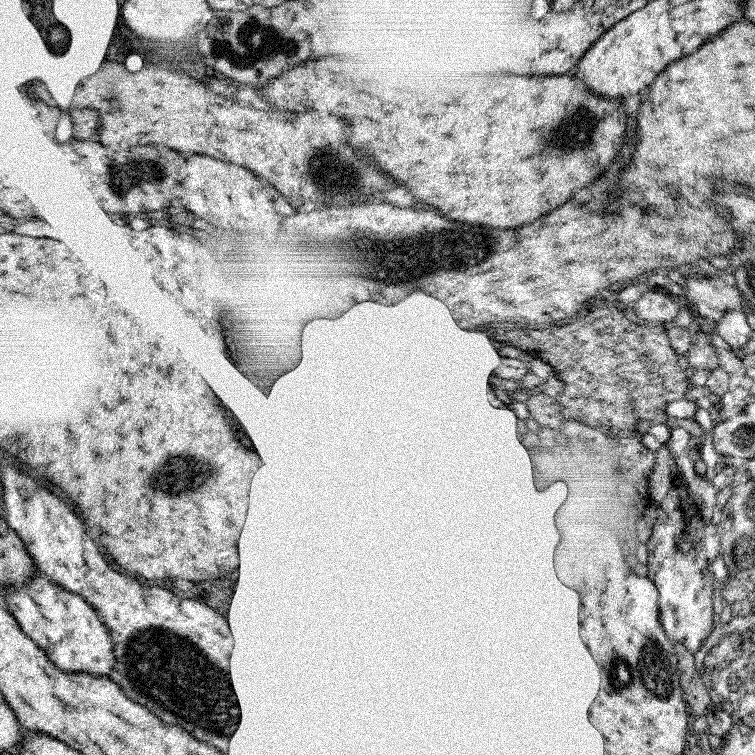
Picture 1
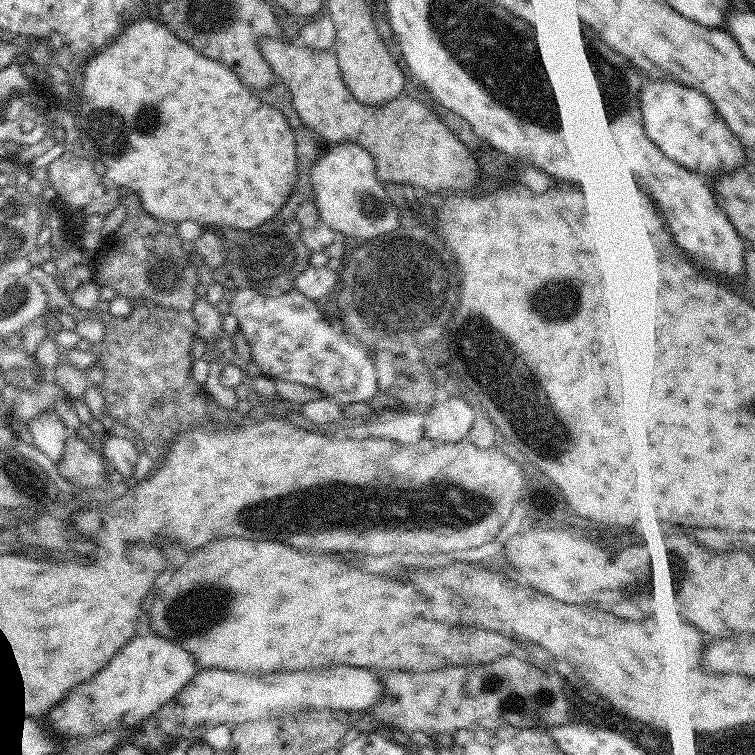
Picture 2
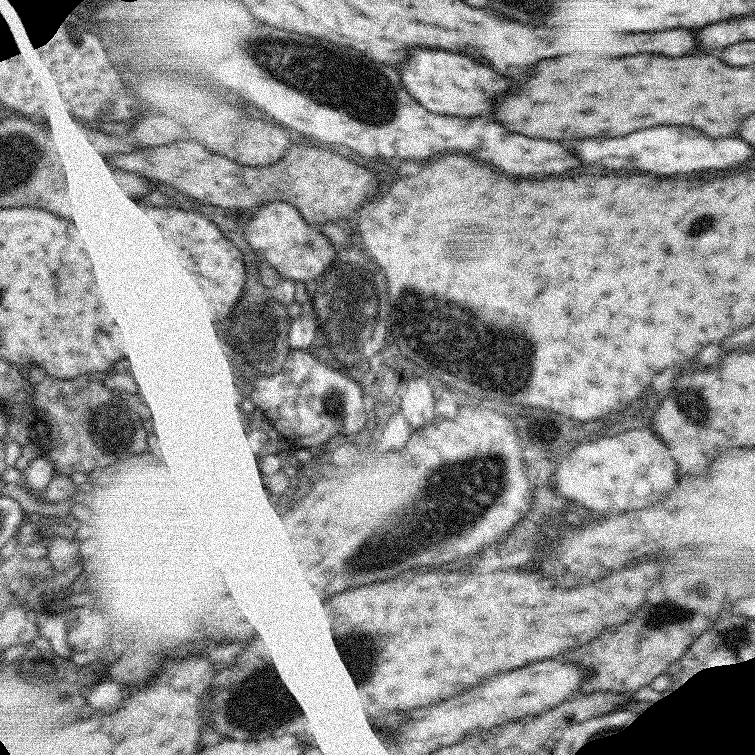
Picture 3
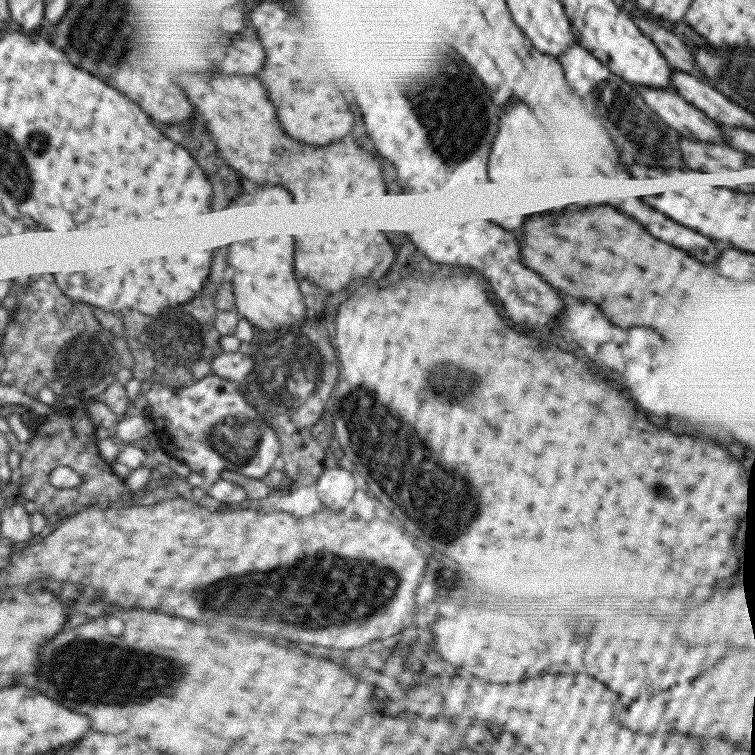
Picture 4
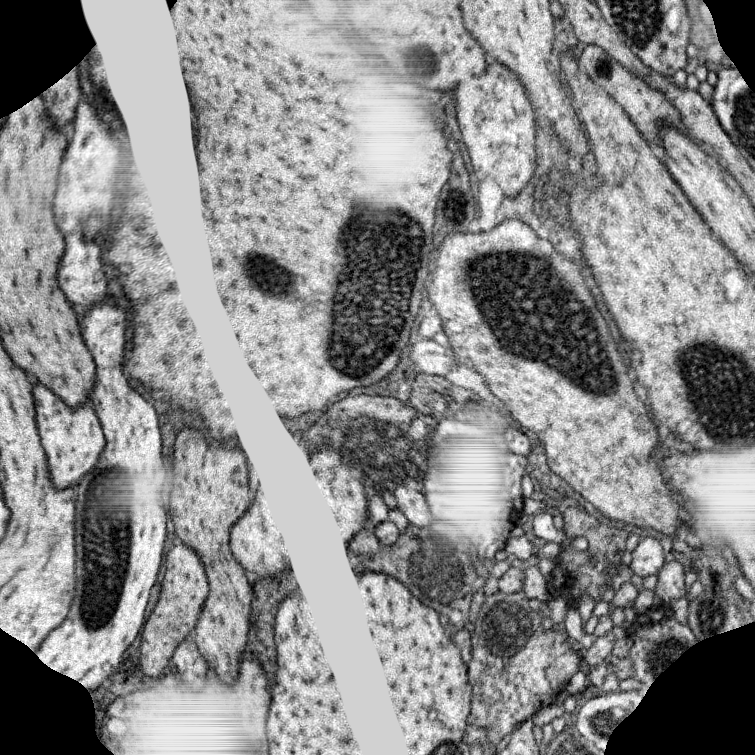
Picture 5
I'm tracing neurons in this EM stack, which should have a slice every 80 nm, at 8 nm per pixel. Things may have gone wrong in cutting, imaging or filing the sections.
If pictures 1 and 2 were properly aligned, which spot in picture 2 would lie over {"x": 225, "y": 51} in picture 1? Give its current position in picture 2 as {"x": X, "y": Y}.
{"x": 536, "y": 692}

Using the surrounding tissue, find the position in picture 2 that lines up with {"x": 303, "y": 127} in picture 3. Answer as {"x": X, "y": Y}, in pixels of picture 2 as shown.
{"x": 425, "y": 82}

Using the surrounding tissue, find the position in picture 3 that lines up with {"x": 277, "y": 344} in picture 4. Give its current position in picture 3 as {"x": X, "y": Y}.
{"x": 329, "y": 287}

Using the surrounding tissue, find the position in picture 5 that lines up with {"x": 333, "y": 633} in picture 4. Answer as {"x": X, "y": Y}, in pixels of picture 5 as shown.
{"x": 573, "y": 284}

